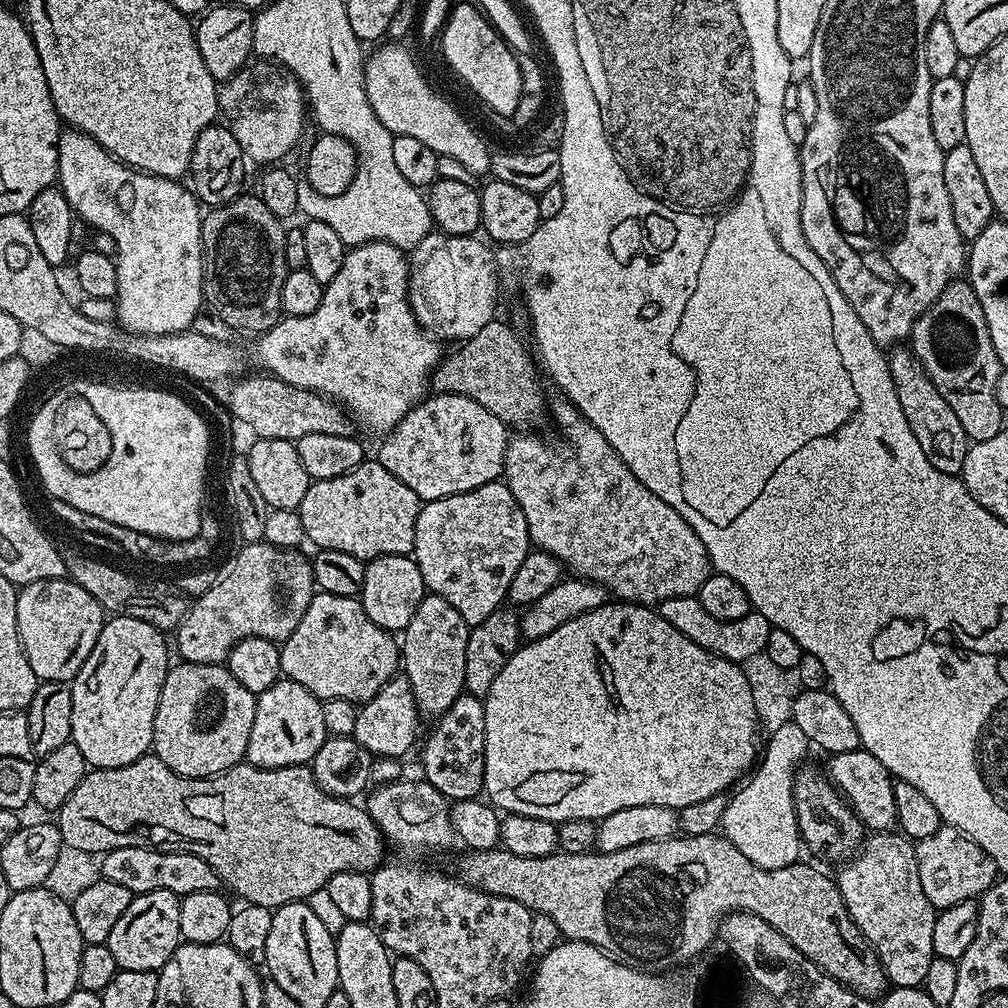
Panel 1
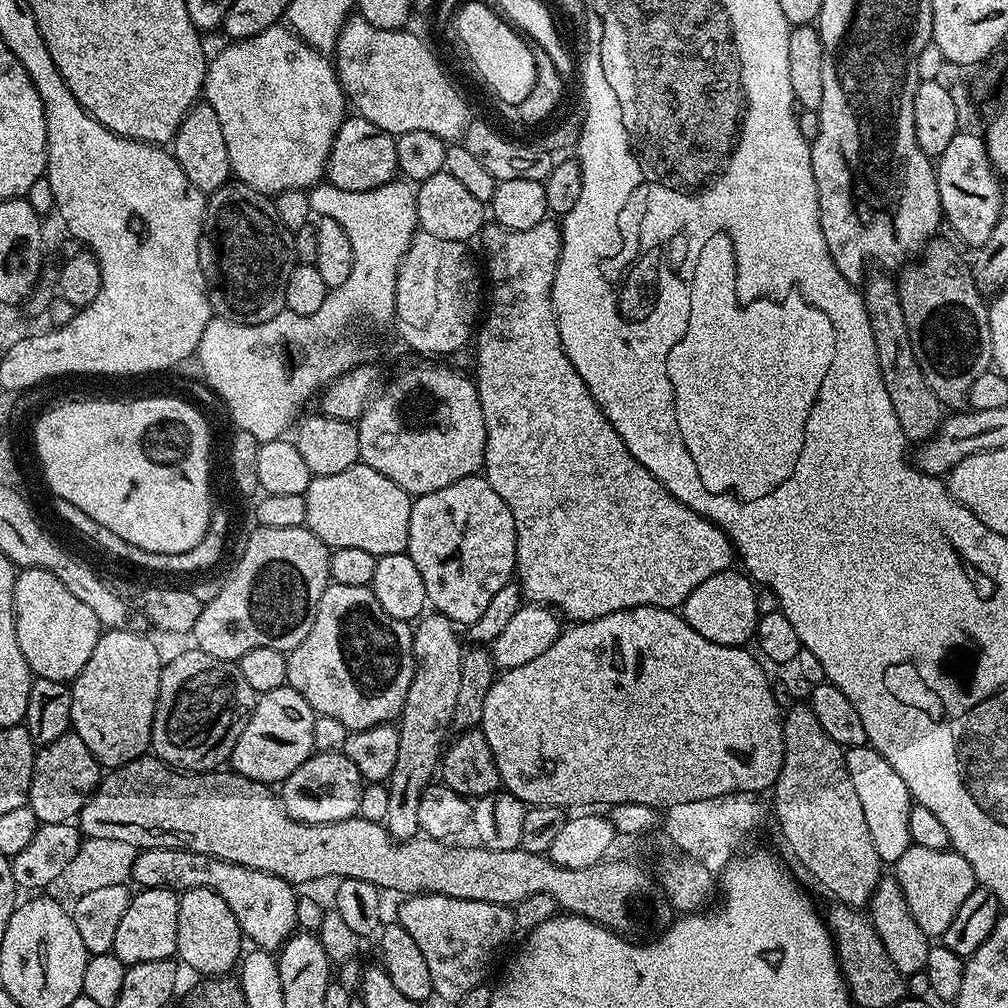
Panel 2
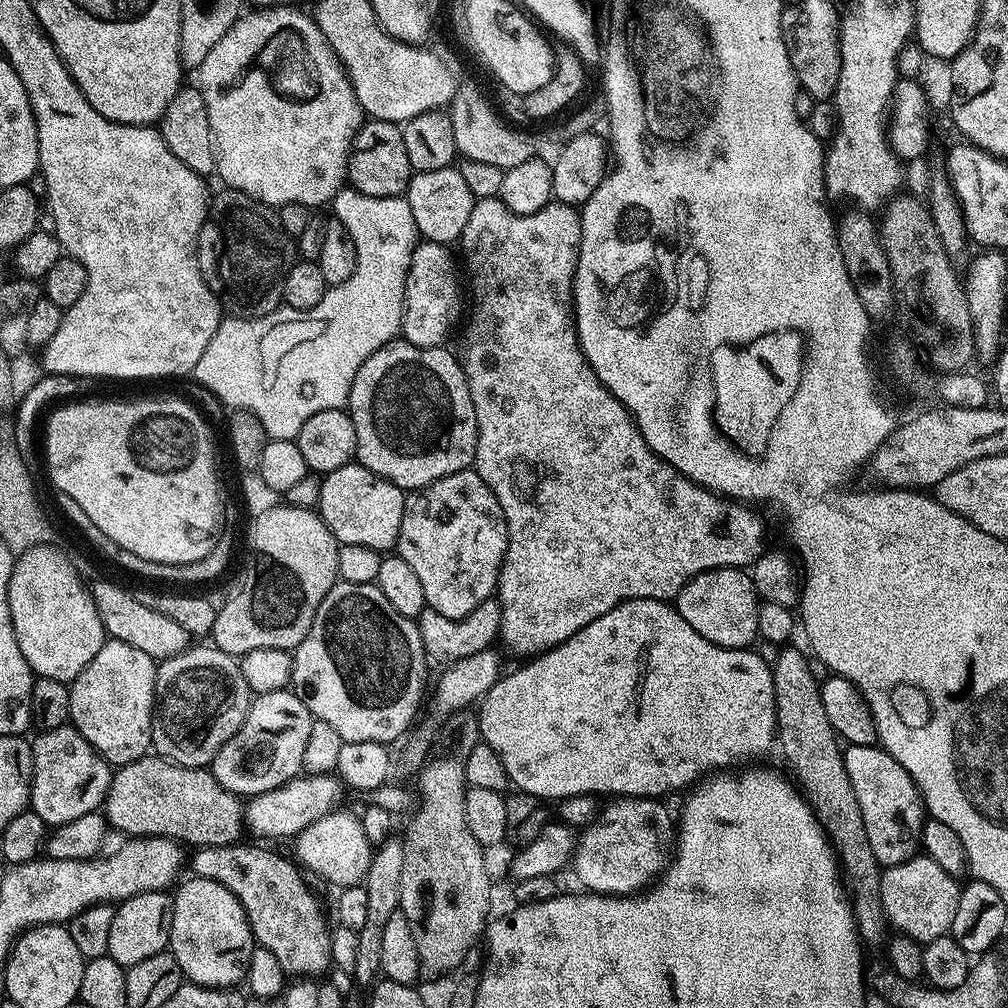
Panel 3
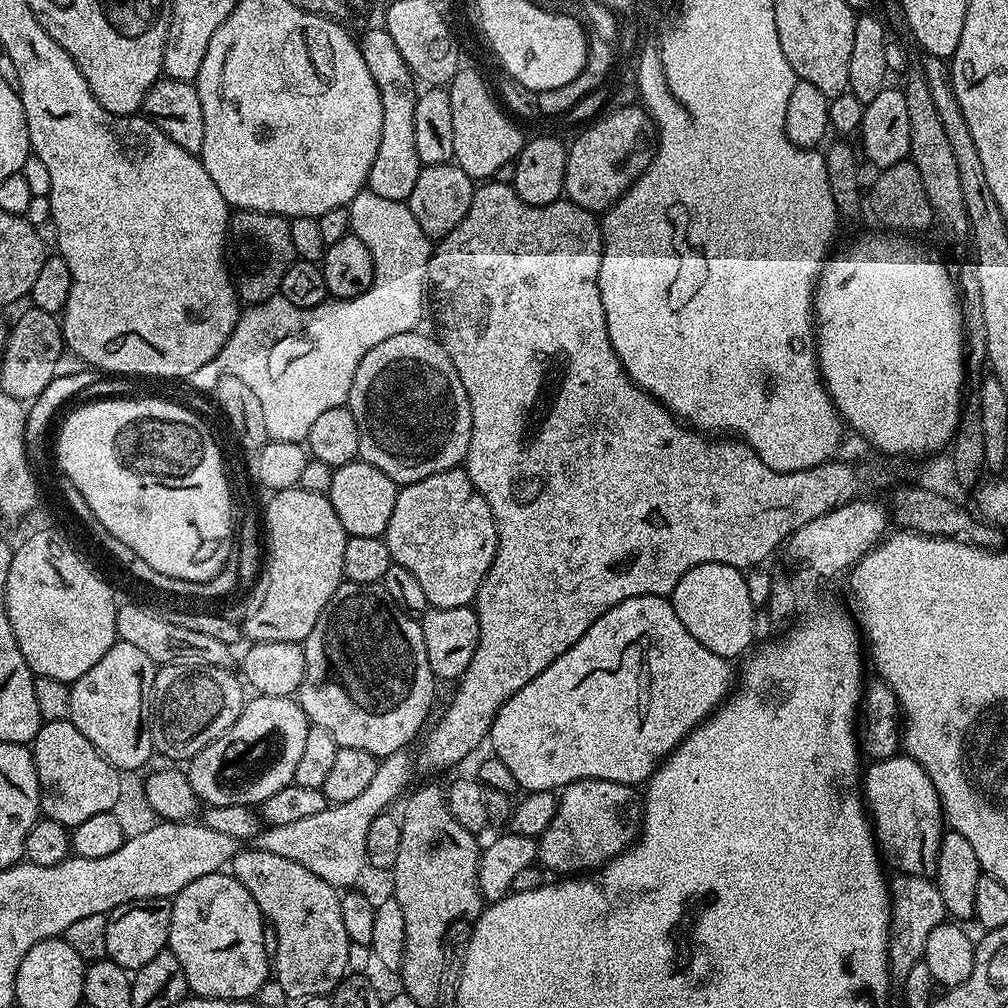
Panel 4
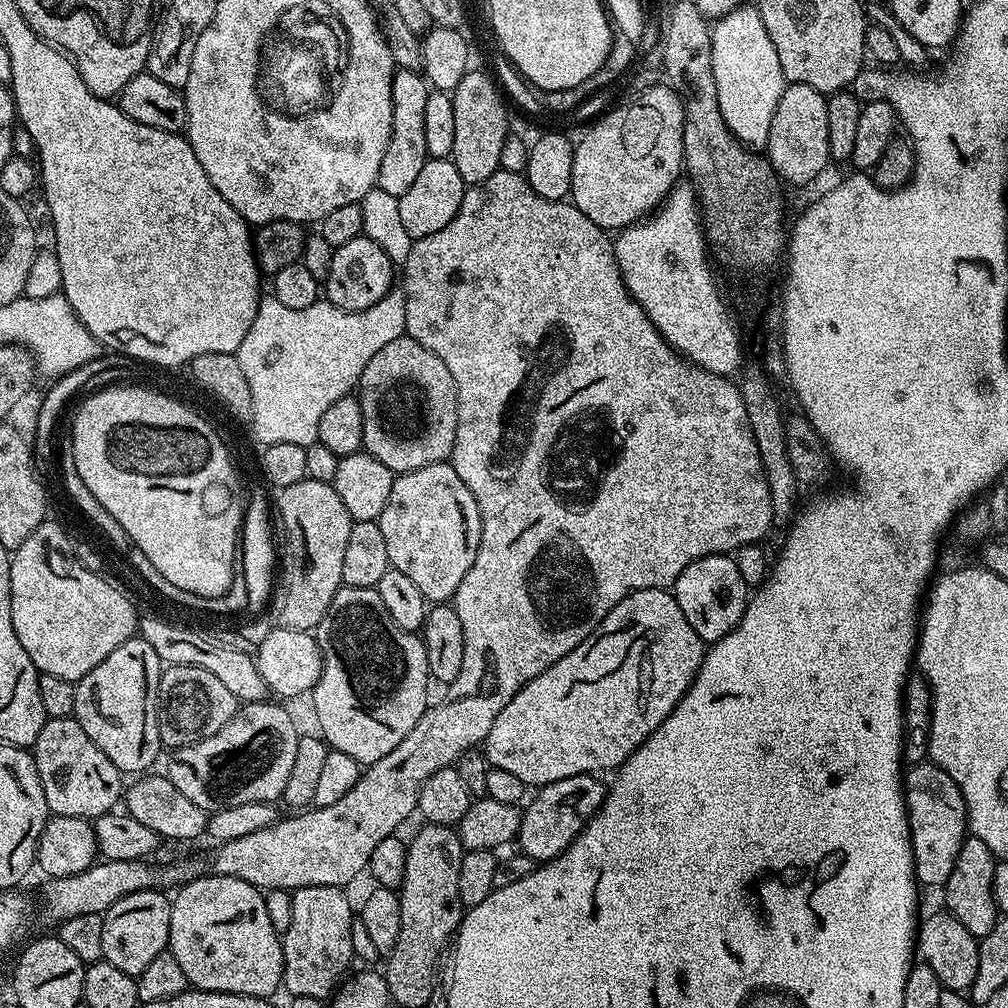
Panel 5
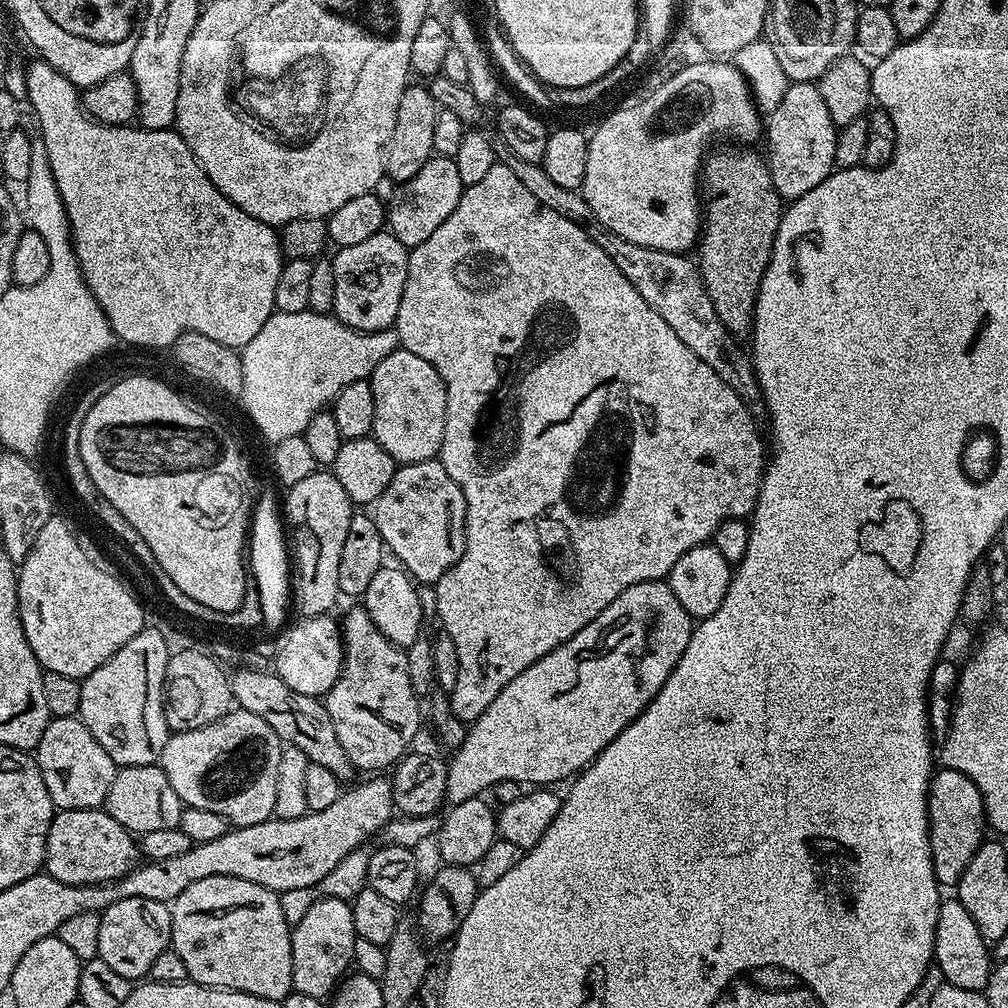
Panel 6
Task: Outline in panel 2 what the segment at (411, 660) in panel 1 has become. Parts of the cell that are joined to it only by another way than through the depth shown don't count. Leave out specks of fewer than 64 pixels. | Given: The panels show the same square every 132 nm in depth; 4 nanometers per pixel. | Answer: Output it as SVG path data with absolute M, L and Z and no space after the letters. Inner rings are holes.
M424 614L415 621L412 630L412 657L416 665L414 666L414 678L410 682L410 690L406 690L406 702L404 708L401 710L398 717L398 727L400 733L398 734L398 762L394 762L394 770L390 774L390 778L386 781L388 786L388 793L390 794L390 802L386 806L386 818L384 824L387 827L388 832L392 835L397 842L402 840L412 840L420 831L420 824L418 820L418 808L419 803L422 800L422 794L426 790L429 784L433 783L434 777L438 772L438 765L442 759L442 753L446 747L446 741L449 739L448 732L452 728L452 719L454 718L454 706L458 703L458 685L462 683L462 658L464 652L462 647L460 648L460 636L458 633L457 625L453 624L451 620L447 620L446 617L439 614Z

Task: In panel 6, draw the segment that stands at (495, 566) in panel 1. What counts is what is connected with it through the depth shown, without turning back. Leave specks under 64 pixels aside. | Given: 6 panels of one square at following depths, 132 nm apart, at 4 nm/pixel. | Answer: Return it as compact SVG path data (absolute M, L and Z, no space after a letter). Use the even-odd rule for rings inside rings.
M439 459L399 465L394 478L390 478L390 486L386 486L386 490L382 490L376 500L374 519L378 534L382 534L384 539L385 549L391 555L393 552L401 560L397 561L404 571L421 585L435 585L436 580L442 578L442 574L446 574L446 570L450 570L450 566L454 566L458 558L462 558L466 546L466 498L458 482L454 482L454 478L446 474Z

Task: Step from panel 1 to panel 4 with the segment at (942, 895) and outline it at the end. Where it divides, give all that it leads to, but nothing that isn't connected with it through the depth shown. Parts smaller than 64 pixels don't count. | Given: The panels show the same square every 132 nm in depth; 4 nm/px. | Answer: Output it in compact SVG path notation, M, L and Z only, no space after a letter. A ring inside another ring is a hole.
M897 875L890 884L892 921L888 939L889 981L895 989L903 989L912 967L923 961L926 941L931 930L945 921L947 912L941 892L935 883L922 876Z

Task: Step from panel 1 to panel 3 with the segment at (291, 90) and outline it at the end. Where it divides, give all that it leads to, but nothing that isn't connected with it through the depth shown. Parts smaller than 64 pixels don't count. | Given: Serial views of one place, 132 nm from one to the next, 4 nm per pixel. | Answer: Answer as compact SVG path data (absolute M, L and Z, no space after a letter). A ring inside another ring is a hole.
M287 6L245 11L236 19L234 26L230 26L230 30L226 30L226 34L222 34L221 40L214 45L214 50L210 50L210 54L206 54L206 62L202 62L198 76L200 76L198 87L206 102L206 110L210 118L210 130L216 150L216 172L218 177L220 176L221 185L238 190L255 200L261 200L263 204L269 206L301 204L309 210L316 210L319 209L316 208L319 204L331 205L336 195L340 193L340 189L345 187L348 179L348 156L352 152L352 143L357 132L360 131L361 124L365 123L366 113L354 94L352 83L348 81L348 73L344 71L344 65L334 54L334 50L328 45L322 34L322 30L309 13L307 16L306 13L299 12L296 8L287 8ZM272 36L308 36L308 40L312 40L312 84L316 84L316 88L320 88L320 96L312 96L312 104L284 104L284 100L280 100L280 96L276 96L276 92L272 92L272 72L276 72L276 68L280 68L280 64L276 64L276 60L280 60L280 56L284 56L284 52L280 52L280 48L276 48L276 44L280 44L280 40L272 40Z

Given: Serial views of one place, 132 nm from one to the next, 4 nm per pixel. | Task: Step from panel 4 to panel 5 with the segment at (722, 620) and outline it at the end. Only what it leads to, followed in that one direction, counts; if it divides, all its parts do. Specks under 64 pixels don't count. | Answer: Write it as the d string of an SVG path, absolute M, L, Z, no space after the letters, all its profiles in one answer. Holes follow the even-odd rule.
M731 555L703 556L690 562L690 566L686 566L682 574L678 574L674 585L674 595L678 606L682 606L682 614L686 614L686 622L694 626L694 634L698 634L698 638L702 641L715 642L721 640L742 618L750 599L750 586L742 578L742 573Z

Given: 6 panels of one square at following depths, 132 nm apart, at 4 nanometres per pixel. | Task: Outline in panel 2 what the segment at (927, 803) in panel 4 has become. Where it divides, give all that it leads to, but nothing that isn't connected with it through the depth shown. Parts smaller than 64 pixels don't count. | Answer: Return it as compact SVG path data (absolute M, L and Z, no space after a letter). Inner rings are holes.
M871 746L849 748L845 751L846 770L850 770L850 782L854 782L854 791L862 801L862 810L866 813L866 826L870 826L871 841L878 850L878 858L885 865L895 865L902 854L913 845L910 838L910 810L913 806L912 795L894 771L894 766L882 758L882 754Z

